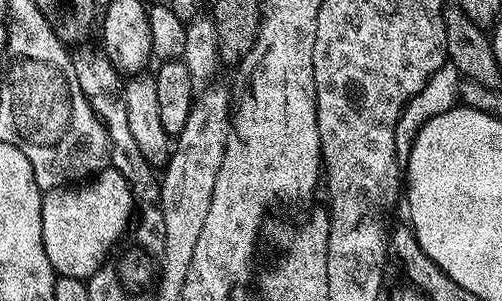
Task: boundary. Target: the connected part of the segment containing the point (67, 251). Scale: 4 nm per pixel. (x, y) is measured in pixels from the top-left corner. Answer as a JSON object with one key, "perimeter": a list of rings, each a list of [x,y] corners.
{"perimeter":[[[111,166],[95,173],[87,182],[56,186],[45,191],[40,202],[40,241],[44,243],[46,258],[50,258],[50,266],[56,275],[87,281],[121,243],[133,216],[132,185],[117,168]]]}

